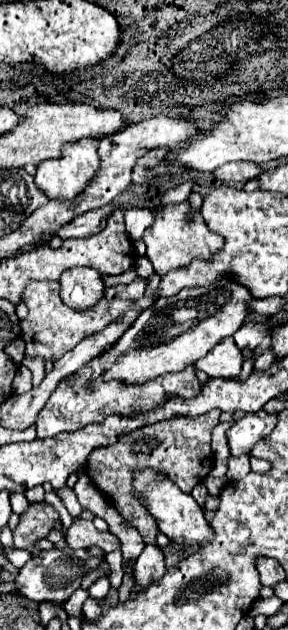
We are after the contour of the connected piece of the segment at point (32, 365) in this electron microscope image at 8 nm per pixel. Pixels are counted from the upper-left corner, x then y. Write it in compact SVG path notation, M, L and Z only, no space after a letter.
M24 359L22 365L26 365L26 367L32 371L34 387L40 385L40 381L44 379L44 361L42 361L42 359Z

